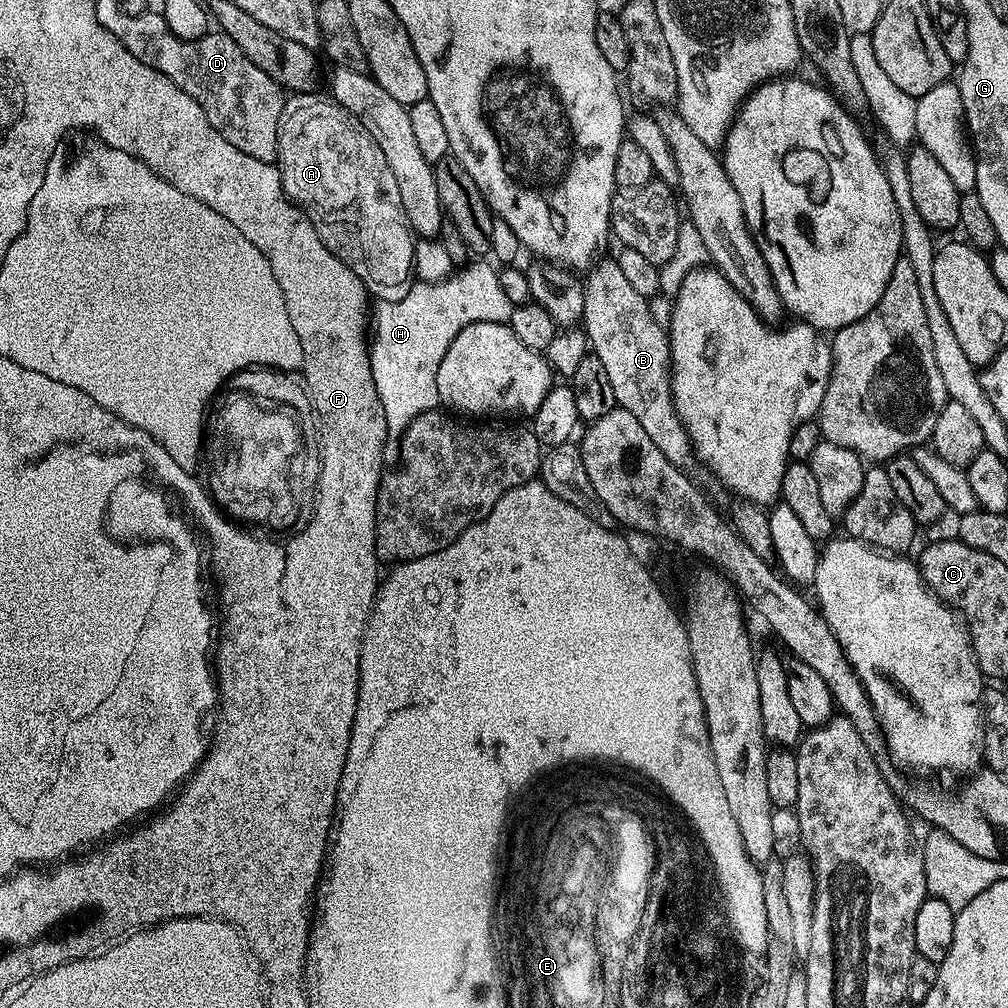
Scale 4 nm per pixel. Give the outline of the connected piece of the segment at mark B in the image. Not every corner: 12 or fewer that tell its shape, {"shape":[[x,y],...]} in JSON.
{"shape":[[615,259],[582,284],[582,329],[617,405],[675,468],[694,453],[672,351]]}

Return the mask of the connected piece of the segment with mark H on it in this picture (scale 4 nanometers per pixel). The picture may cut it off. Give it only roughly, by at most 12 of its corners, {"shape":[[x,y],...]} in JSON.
{"shape":[[469,262],[370,312],[388,436],[440,404],[438,366],[474,322],[508,324],[499,271]]}

